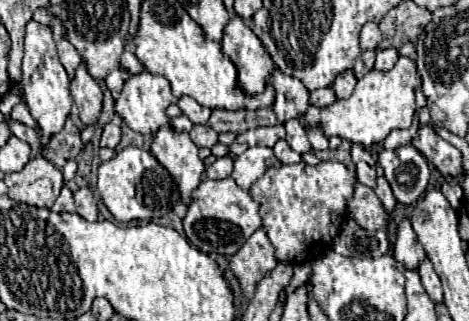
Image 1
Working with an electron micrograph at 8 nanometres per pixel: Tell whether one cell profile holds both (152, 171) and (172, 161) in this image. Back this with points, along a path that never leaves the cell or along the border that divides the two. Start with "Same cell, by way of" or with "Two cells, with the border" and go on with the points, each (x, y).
Two cells, with the border (151, 151), (156, 160), (174, 177), (181, 194), (181, 201)

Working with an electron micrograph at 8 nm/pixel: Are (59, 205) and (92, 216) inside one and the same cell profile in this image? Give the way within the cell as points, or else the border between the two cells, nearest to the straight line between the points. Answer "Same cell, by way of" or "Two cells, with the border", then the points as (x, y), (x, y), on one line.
Two cells, with the border (73, 191), (73, 197), (75, 200), (77, 213)

